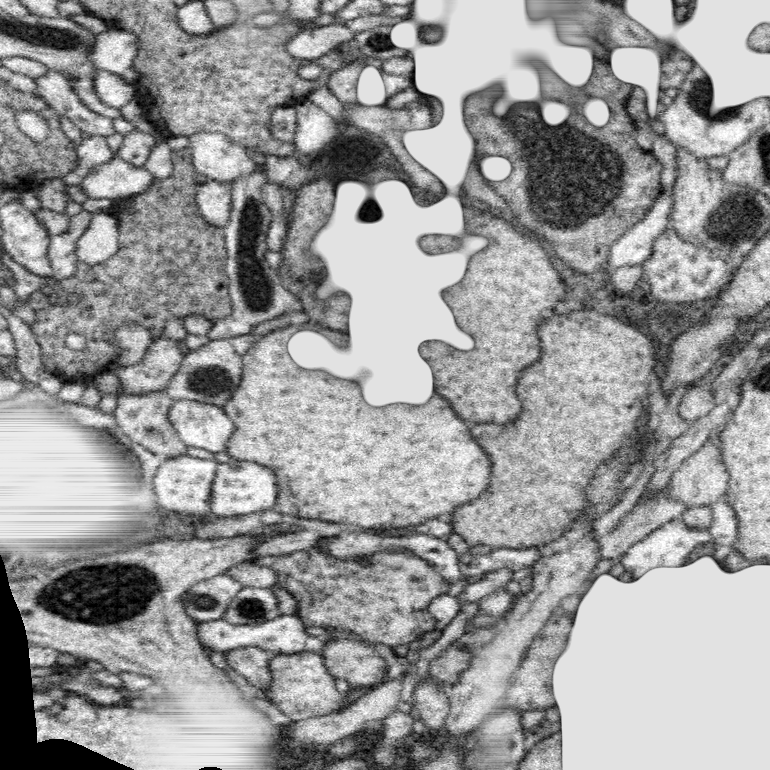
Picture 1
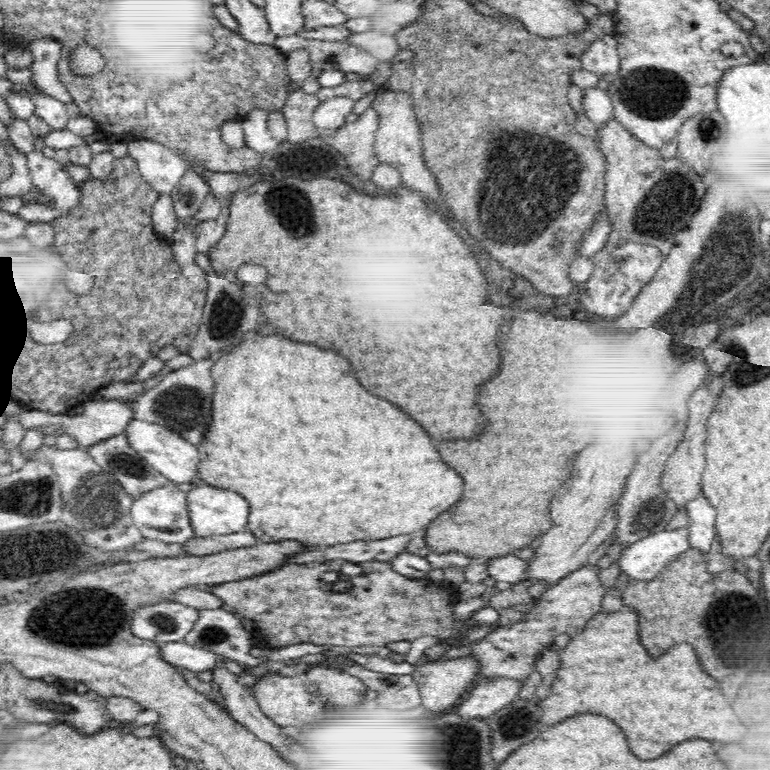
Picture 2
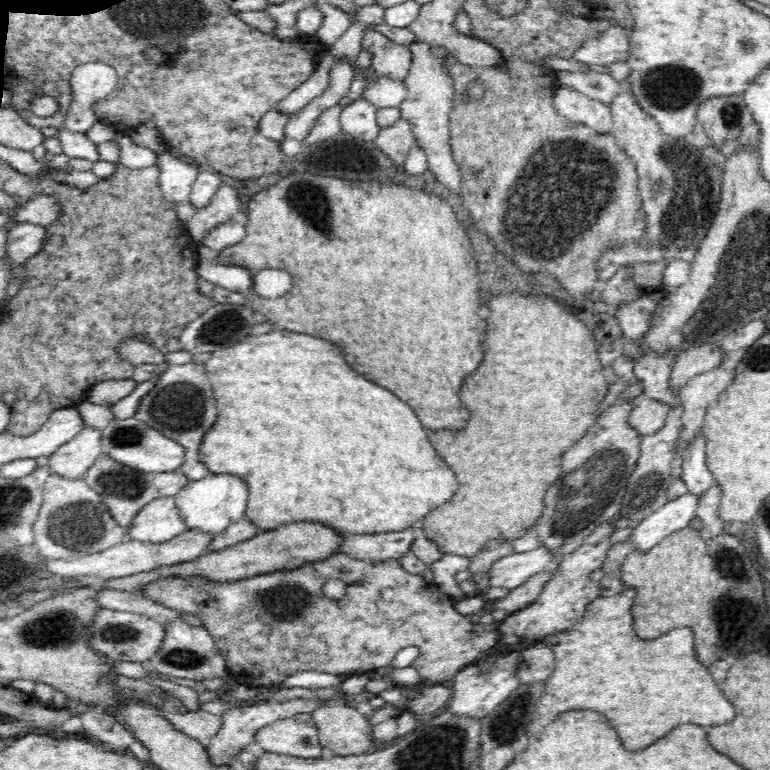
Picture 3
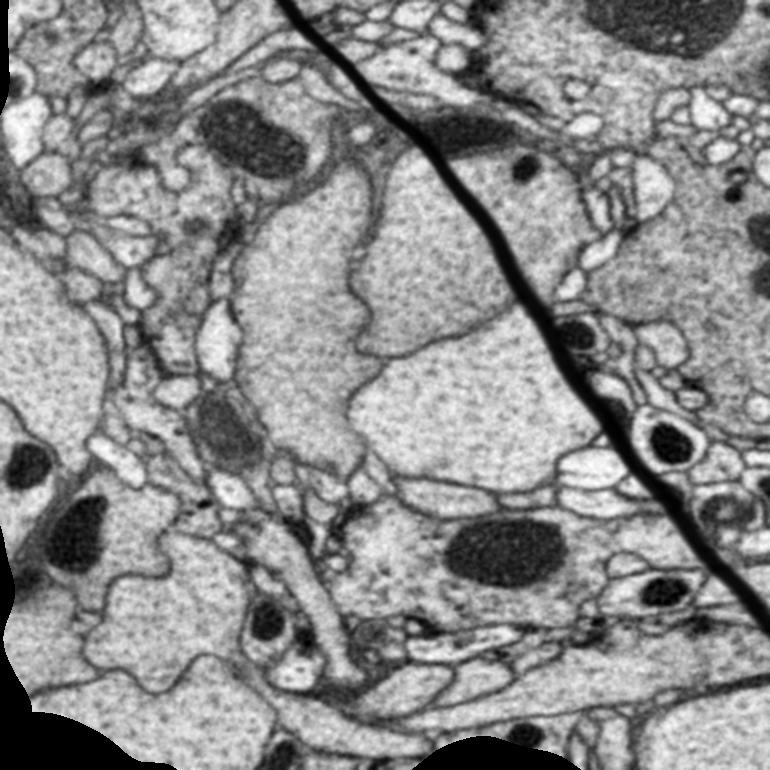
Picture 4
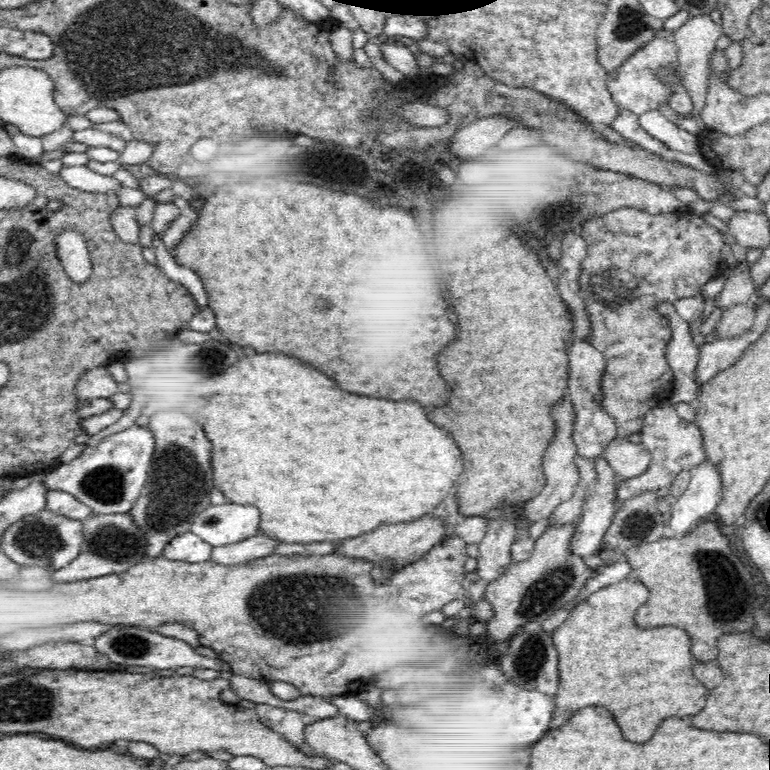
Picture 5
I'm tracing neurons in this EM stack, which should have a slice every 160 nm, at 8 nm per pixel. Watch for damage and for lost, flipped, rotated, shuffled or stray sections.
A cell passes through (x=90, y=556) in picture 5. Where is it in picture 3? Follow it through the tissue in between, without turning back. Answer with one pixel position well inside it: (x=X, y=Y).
(x=126, y=492)

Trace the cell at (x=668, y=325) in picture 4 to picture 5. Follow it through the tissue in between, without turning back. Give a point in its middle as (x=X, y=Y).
(x=97, y=384)

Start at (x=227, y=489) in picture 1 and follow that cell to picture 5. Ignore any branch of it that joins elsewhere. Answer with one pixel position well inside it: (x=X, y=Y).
(x=219, y=526)

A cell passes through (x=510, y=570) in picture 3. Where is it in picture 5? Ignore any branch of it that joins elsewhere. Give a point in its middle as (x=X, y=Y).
(x=603, y=505)

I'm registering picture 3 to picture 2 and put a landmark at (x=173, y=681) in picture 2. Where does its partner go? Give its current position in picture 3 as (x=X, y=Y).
(x=152, y=703)

